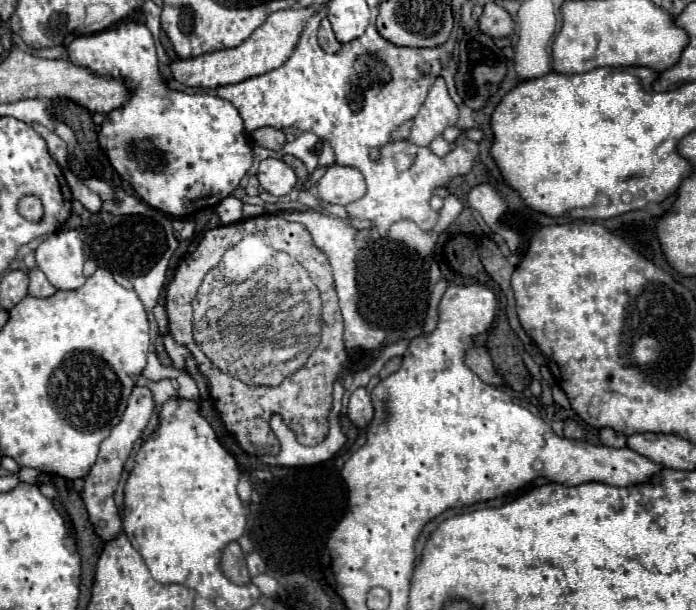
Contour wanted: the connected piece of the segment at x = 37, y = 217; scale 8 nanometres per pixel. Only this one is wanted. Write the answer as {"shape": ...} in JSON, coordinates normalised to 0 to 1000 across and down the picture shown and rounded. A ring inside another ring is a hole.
{"shape":[[[34,321],[26,334],[26,348],[37,357],[37,361],[46,361],[46,364],[57,364],[60,354],[63,354],[63,341],[60,341],[60,331],[52,325],[52,321]]]}

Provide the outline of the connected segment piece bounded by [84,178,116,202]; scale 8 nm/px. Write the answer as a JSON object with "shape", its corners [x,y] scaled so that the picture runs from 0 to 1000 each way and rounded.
{"shape":[[[129,292],[129,295],[121,295],[124,298],[124,305],[129,308],[129,311],[135,311],[149,331],[152,328],[167,328],[167,318],[164,318],[164,308],[155,302],[155,298],[149,298],[149,295],[138,295],[138,292]]]}

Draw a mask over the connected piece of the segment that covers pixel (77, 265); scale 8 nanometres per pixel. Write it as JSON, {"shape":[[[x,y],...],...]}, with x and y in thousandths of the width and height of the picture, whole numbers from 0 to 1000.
{"shape":[[[109,377],[72,384],[52,407],[52,433],[80,475],[109,475],[124,456],[118,449],[121,413],[118,390]]]}

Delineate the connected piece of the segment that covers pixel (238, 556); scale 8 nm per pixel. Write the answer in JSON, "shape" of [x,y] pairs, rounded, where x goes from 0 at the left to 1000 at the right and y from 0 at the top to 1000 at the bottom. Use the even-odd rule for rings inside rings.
{"shape":[[[333,889],[322,905],[319,905],[319,934],[322,941],[336,954],[336,957],[345,957],[345,961],[353,961],[359,957],[359,941],[356,941],[356,931],[353,931],[353,911],[345,898],[342,889]]]}

